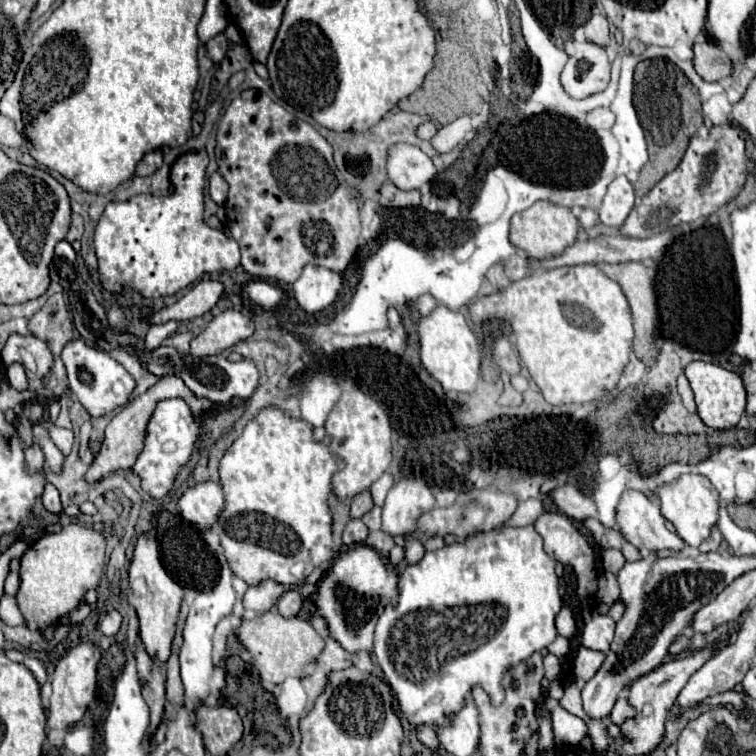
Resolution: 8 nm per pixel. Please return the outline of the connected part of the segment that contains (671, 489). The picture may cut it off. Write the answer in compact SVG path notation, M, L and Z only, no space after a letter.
M681 476L673 486L663 486L657 494L657 500L661 506L661 514L673 522L679 538L683 538L693 548L699 548L699 544L711 536L711 530L719 520L719 492L705 476Z

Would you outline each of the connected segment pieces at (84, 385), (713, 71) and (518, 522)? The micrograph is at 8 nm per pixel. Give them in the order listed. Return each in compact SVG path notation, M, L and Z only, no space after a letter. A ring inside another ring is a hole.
M71 340L61 354L65 368L67 368L67 378L69 378L69 390L71 394L77 396L81 406L87 410L89 416L101 418L113 412L119 406L125 406L129 402L129 396L135 388L135 378L107 352L97 350L87 346L83 340Z
M715 42L695 44L693 64L695 64L695 70L699 72L699 76L707 82L717 82L717 80L729 76L733 70L733 62Z
M531 498L531 500L525 500L519 504L517 512L513 514L513 518L507 522L507 526L527 526L527 524L533 524L539 514L543 512L543 504L539 498Z

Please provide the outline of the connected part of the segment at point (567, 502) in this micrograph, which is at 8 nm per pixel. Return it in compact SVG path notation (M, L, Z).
M565 484L565 486L559 486L551 492L551 498L553 502L557 504L559 512L567 514L569 518L573 520L579 520L579 522L585 522L587 518L593 518L597 514L597 506L591 498L587 498L585 494L581 494L575 486L571 484Z

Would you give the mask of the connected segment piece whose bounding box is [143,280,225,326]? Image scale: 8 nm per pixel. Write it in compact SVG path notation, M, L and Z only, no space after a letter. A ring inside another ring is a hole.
M201 280L185 296L181 296L175 304L145 316L143 322L147 322L149 326L163 324L163 322L169 322L169 320L189 322L189 320L209 312L217 304L217 300L221 298L223 292L225 292L223 282L219 282L219 280Z

